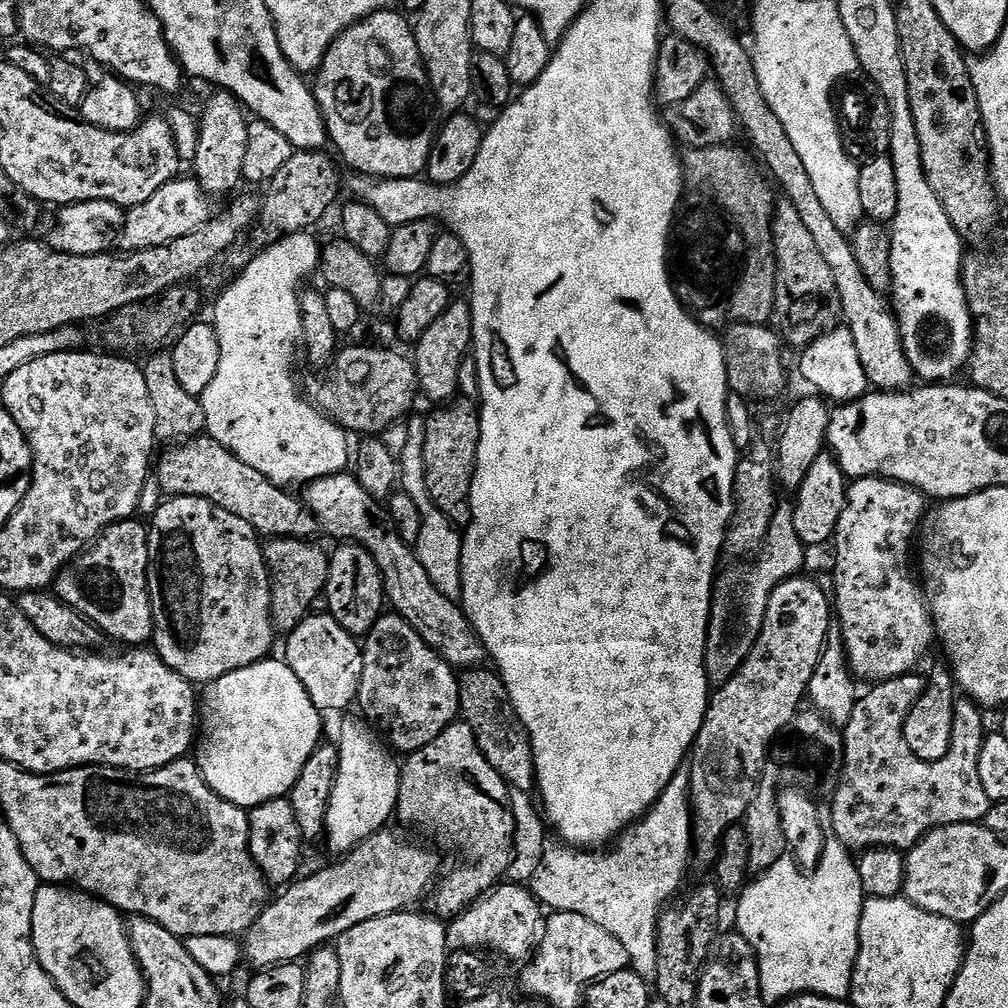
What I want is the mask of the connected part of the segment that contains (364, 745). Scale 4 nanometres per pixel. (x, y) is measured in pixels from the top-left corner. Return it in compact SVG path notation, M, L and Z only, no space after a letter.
M359 715L347 716L343 717L345 720L340 724L340 761L336 767L336 781L324 823L328 848L332 852L340 852L336 854L351 852L357 844L381 831L388 819L393 819L400 789L401 765L398 760L396 764L396 756L380 732Z

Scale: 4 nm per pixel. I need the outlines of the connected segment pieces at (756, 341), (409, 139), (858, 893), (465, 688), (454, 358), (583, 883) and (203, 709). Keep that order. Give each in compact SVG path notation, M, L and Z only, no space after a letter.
M733 323L731 327L728 337L725 335L722 340L729 389L749 402L778 399L788 384L781 337L768 324Z
M381 10L372 12L370 15L359 20L356 24L350 27L340 35L339 38L331 44L326 50L324 61L320 63L320 67L314 73L314 91L316 93L316 101L320 107L321 114L324 115L324 125L328 128L328 139L342 155L348 159L348 164L353 169L353 173L362 176L371 176L381 180L407 180L409 178L416 178L421 175L428 167L428 159L430 158L430 150L436 141L436 133L438 131L438 109L434 103L432 95L432 87L428 81L428 75L424 69L424 63L420 57L418 50L418 42L416 41L416 33L413 25L408 24L393 10Z
M829 835L825 839L820 861L811 871L801 870L791 858L779 860L774 862L774 866L759 873L739 893L738 899L740 905L736 908L734 928L746 938L746 942L750 942L756 952L760 971L760 995L769 1005L779 1005L791 996L806 992L831 1000L849 999L852 975L860 949L858 930L866 897L862 878L858 878L853 853L838 837Z
M487 667L470 668L459 673L460 713L463 723L474 730L478 750L498 770L509 789L531 793L536 788L536 769L532 767L532 750L528 732L522 726L518 714L512 705L510 694L503 680L495 671Z
M453 299L452 303L438 314L438 318L422 334L420 340L415 341L416 356L416 383L419 391L428 400L433 400L433 405L439 406L455 397L459 393L458 370L462 367L464 359L470 355L474 344L474 329L472 327L472 306L467 299Z
M687 771L677 772L652 808L620 833L614 847L577 850L563 841L548 840L528 889L545 909L580 914L614 935L622 942L632 971L652 982L658 962L656 927L660 913L681 891L688 860L690 864L694 856Z
M269 658L259 660L256 664L246 666L242 670L234 670L230 674L226 674L222 678L213 680L207 685L205 694L202 696L202 703L198 708L198 743L194 748L194 759L203 774L204 780L211 788L220 795L224 800L229 800L231 804L237 804L238 807L245 810L257 808L260 804L265 804L271 800L278 800L287 797L291 792L294 782L298 782L298 774L302 770L302 766L306 766L306 758L310 758L310 754L314 754L317 744L321 743L320 736L320 720L322 714L314 706L314 702L310 702L310 698L306 694L306 690L302 686L302 682L298 682L298 678L294 678L294 670L290 670L290 666L283 659Z

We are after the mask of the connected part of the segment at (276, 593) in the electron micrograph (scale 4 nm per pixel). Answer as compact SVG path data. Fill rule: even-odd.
M269 539L263 545L264 561L268 567L268 581L272 584L270 610L272 611L272 627L277 633L287 634L295 630L310 614L310 601L318 598L328 586L328 557L327 551L316 545L312 540L277 540Z

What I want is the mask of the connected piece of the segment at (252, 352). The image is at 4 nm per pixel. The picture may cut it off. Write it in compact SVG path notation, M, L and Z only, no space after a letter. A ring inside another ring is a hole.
M311 231L289 232L287 236L284 236L277 243L268 245L266 250L257 251L249 264L237 275L240 277L217 298L216 309L212 312L210 323L215 328L218 336L218 350L220 351L218 354L218 370L214 374L214 382L210 382L210 386L206 386L206 390L198 398L204 411L204 427L210 430L212 439L220 441L220 444L229 448L235 456L243 456L246 463L254 466L254 470L267 474L274 483L281 486L293 486L292 484L307 486L318 478L326 478L327 476L333 476L345 471L350 464L350 444L348 448L349 433L345 432L334 421L329 420L315 404L305 399L302 395L301 385L300 388L296 385L296 376L292 373L296 368L296 348L298 352L298 345L301 343L300 335L302 334L300 291L302 285L305 283L305 281L303 282L304 275L312 268L311 262L303 260L300 255L303 254L304 248L315 246L316 240L312 235Z

